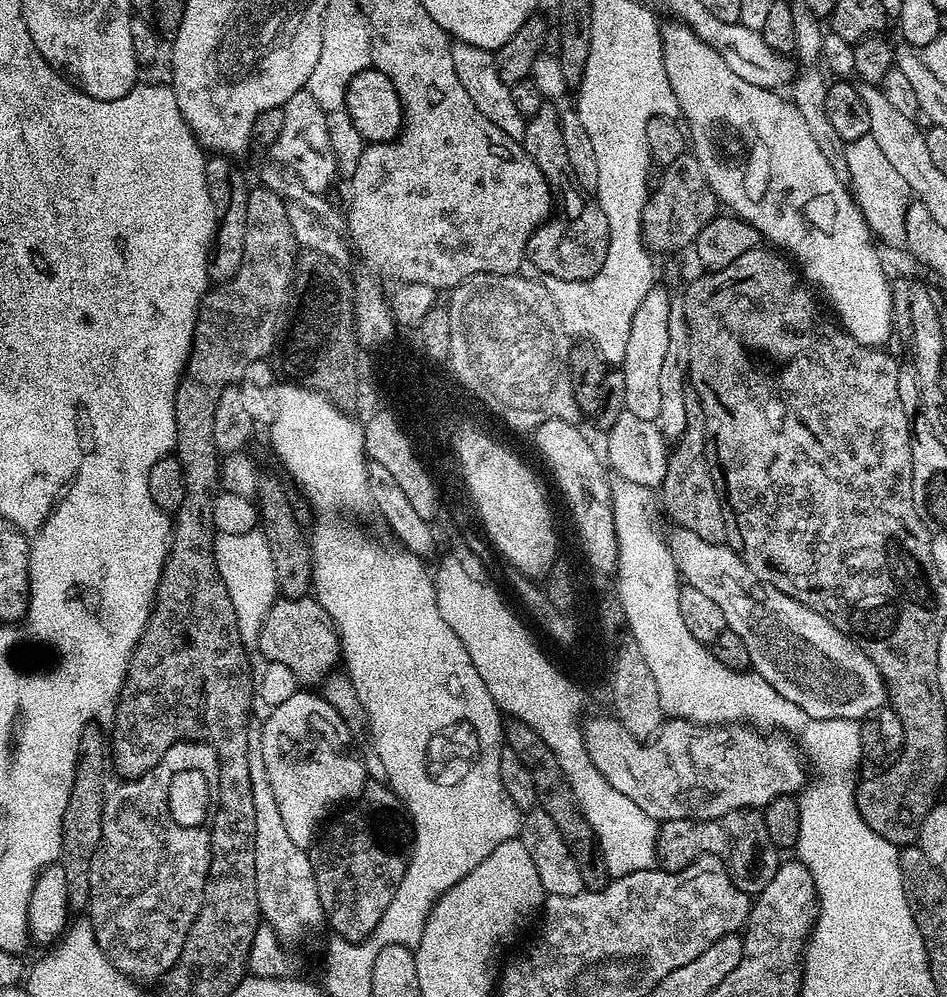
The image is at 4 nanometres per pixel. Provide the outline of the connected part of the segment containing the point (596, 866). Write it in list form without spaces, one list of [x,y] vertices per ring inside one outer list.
[[[515,718],[509,719],[504,724],[502,740],[507,747],[514,750],[514,754],[518,754],[518,758],[522,758],[526,770],[530,770],[530,778],[534,778],[537,805],[546,810],[550,818],[554,818],[554,826],[558,826],[562,842],[570,846],[570,854],[574,854],[574,862],[578,862],[578,874],[582,874],[585,889],[590,892],[601,892],[608,885],[610,873],[604,857],[598,851],[594,830],[590,822],[586,822],[580,807],[576,805],[576,799],[570,790],[570,782],[562,766],[558,766],[558,758],[554,758],[554,750],[550,750],[550,746],[546,746],[546,742],[542,742],[542,738],[538,738],[538,734],[530,730],[530,726]]]

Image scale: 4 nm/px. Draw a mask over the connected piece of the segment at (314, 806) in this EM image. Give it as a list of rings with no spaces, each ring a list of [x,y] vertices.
[[[298,690],[294,698],[271,709],[258,740],[262,762],[266,762],[266,778],[270,778],[270,790],[274,790],[274,802],[278,802],[282,822],[286,822],[286,834],[290,834],[294,842],[305,846],[317,839],[316,827],[327,818],[331,808],[338,807],[343,800],[351,801],[366,787],[364,762],[360,758],[351,730],[342,718],[338,718],[338,710],[334,710],[334,706],[330,706],[323,695],[316,693],[315,696],[312,692],[315,691]]]

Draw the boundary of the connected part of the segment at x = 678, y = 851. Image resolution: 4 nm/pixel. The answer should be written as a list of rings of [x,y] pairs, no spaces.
[[[739,808],[709,820],[666,820],[657,827],[656,862],[663,871],[680,872],[686,866],[693,864],[700,856],[713,856],[722,861],[726,870],[731,874],[732,881],[742,891],[749,894],[761,892],[766,886],[766,882],[770,882],[770,878],[774,878],[774,874],[782,863],[782,856],[776,844],[770,842],[770,833],[766,831],[763,815],[751,808]]]

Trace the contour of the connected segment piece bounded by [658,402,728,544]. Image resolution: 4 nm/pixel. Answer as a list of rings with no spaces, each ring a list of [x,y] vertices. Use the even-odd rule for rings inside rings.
[[[699,402],[686,404],[685,432],[675,441],[668,457],[668,473],[660,485],[659,495],[664,495],[664,504],[668,507],[668,516],[675,527],[685,528],[698,538],[711,544],[725,543],[728,531],[724,507],[720,501],[720,492],[712,477],[708,463],[708,439],[706,438],[706,418]]]

